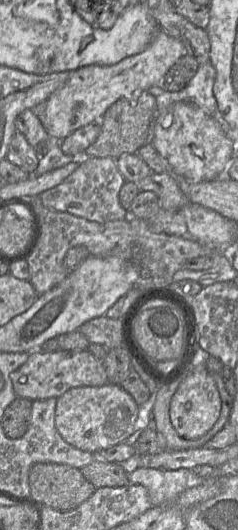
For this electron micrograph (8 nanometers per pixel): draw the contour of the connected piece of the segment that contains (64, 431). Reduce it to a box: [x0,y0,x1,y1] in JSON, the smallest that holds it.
[55,385,139,453]

